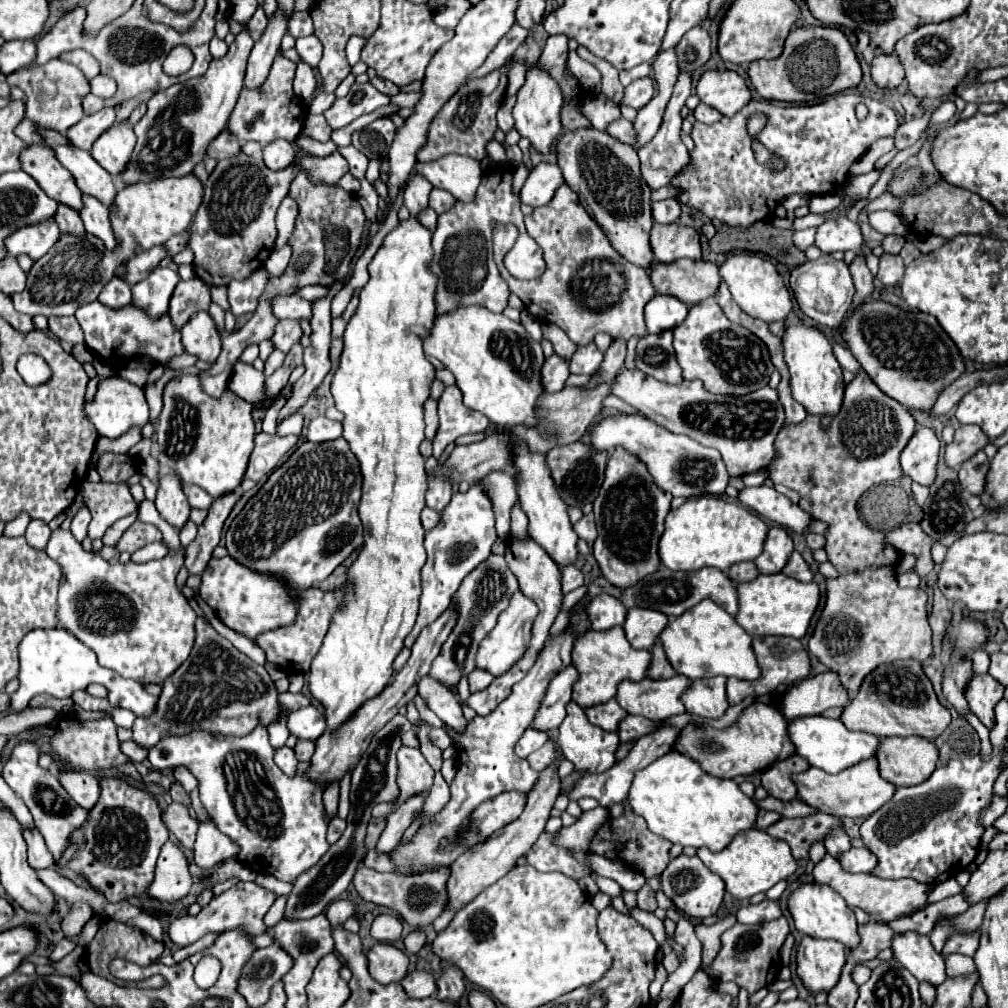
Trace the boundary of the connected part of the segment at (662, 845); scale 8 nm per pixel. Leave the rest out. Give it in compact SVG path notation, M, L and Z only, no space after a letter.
M628 798L622 802L624 806L624 812L618 816L618 818L608 818L604 824L600 824L588 844L588 850L590 854L598 854L598 856L604 856L608 860L614 860L614 862L622 862L626 864L630 870L634 872L640 872L646 880L654 878L654 876L660 876L662 870L666 868L666 864L670 862L670 848L672 848L672 842L668 842L666 838L662 836L656 836L648 830L646 822L642 820L642 816L634 814L632 808L630 808L630 802Z

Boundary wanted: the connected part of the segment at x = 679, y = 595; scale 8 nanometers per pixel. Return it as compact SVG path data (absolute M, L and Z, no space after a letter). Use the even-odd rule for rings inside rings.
M662 566L658 572L654 572L654 576L648 576L646 580L642 580L642 584L636 584L634 588L628 588L626 592L622 592L622 602L626 608L632 608L632 606L654 608L658 612L664 612L666 616L680 616L706 598L714 600L730 616L738 614L736 584L724 572L718 572L718 568L702 568L698 572L672 572Z

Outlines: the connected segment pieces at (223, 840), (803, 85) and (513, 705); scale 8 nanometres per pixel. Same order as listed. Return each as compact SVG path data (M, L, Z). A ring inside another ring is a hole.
M200 822L196 844L194 844L194 862L200 870L212 870L228 858L238 858L238 846L218 828L214 822Z
M802 26L788 34L784 50L778 58L750 62L748 78L756 94L764 100L816 104L836 92L858 86L862 80L862 70L850 42L838 28Z
M562 630L556 636L550 636L546 640L544 648L540 650L534 666L524 676L524 680L514 684L512 694L502 704L498 704L496 710L492 710L488 716L476 716L466 726L466 732L462 736L454 736L454 732L450 732L450 736L456 740L458 750L460 750L458 752L460 766L458 766L454 782L450 784L452 798L444 806L444 810L434 814L434 818L430 818L432 822L422 826L406 846L398 846L392 852L392 860L400 866L400 874L412 874L412 872L418 872L418 868L434 866L434 864L450 866L464 852L464 848L450 844L446 850L438 852L438 842L442 838L454 840L458 836L460 828L466 824L470 812L480 802L494 798L502 792L510 792L510 790L528 794L534 788L534 784L538 782L540 776L538 776L538 772L534 772L530 768L530 764L526 760L522 760L514 754L514 744L526 732L530 720L534 718L534 712L538 708L538 700L542 700L542 692L546 692L546 684L562 668L566 668L570 664L570 652L572 652L574 640L576 640L576 636L568 634L566 630Z

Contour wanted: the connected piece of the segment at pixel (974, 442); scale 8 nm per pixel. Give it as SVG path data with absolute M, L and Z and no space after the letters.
M960 426L956 430L954 442L946 446L944 452L944 462L948 468L956 468L960 466L964 460L968 460L970 456L974 456L974 452L978 452L980 448L984 448L990 440L986 440L986 436L982 436L982 430L978 426Z

